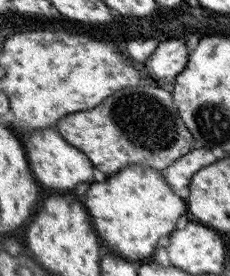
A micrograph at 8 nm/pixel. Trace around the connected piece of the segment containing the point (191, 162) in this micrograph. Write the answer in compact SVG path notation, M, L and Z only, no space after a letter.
M206 148L190 150L188 154L180 156L178 162L169 164L168 168L162 172L162 176L168 182L168 186L172 188L172 192L176 192L176 196L186 198L191 176L202 166L208 166L212 162L214 162L214 156L210 154L210 150L206 150Z

